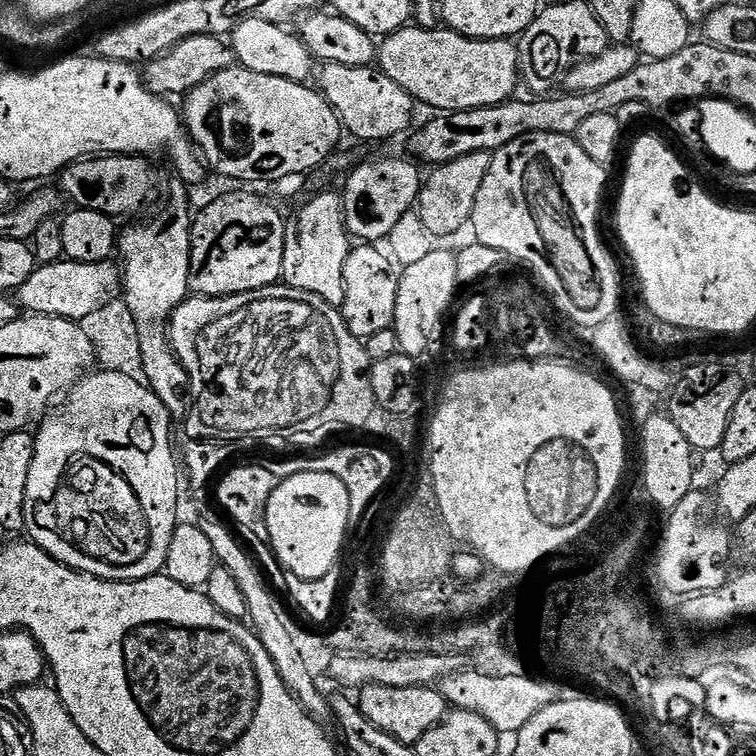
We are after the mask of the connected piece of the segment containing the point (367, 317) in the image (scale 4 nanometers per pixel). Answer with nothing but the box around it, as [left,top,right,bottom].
[339,242,400,342]

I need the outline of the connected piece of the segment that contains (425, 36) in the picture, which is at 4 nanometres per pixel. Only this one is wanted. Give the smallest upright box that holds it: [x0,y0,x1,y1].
[378,26,522,114]

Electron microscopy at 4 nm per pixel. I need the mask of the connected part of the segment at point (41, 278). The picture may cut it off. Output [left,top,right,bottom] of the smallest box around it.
[14,259,122,322]

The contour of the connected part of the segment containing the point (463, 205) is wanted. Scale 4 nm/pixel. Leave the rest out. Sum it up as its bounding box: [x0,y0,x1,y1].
[418,152,491,238]

